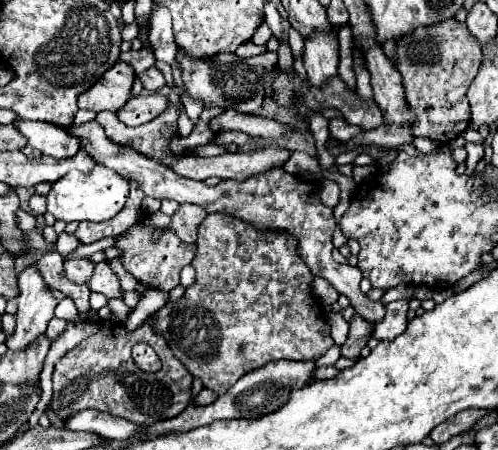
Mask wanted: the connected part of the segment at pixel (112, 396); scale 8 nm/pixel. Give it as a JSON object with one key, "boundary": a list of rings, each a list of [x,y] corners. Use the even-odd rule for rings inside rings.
{"boundary":[[[149,322],[141,324],[135,332],[125,332],[123,324],[105,326],[105,334],[99,338],[83,340],[75,350],[67,352],[57,364],[53,372],[53,400],[51,410],[57,414],[61,422],[75,416],[81,410],[93,408],[99,412],[107,412],[135,424],[155,424],[167,418],[179,416],[189,400],[191,400],[191,382],[193,376],[185,370],[185,366],[171,354],[163,336],[157,336]],[[141,340],[149,342],[157,356],[163,362],[163,368],[155,374],[147,374],[139,370],[131,358],[131,346]]]}

